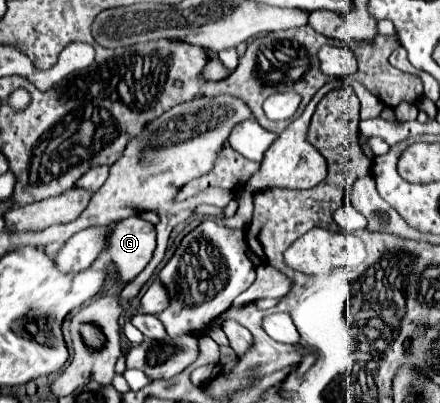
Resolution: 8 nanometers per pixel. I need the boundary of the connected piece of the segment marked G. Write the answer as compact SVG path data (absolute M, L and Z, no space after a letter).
M129 216L113 222L107 238L107 254L125 286L149 264L155 250L155 226L139 216Z

